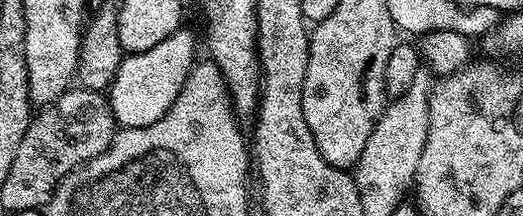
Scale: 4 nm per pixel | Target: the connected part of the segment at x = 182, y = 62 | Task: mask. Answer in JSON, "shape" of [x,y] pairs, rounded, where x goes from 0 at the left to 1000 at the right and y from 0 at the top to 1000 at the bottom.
{"shape":[[[359,130],[331,148],[331,167],[315,167],[308,204],[285,222],[285,241],[243,250],[224,315],[224,352],[208,403],[208,468],[222,569],[235,593],[277,593],[277,574],[300,574],[323,500],[331,500],[331,463],[354,407],[354,370],[373,310],[373,157]]]}

